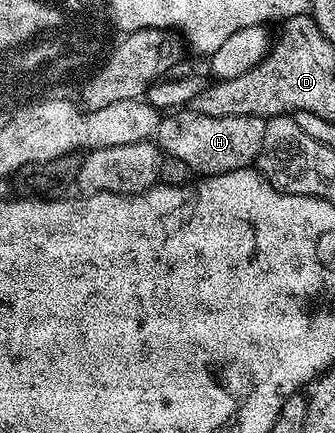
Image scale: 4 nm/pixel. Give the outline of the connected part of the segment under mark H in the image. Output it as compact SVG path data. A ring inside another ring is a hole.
M242 116L242 126L238 122L194 122L194 138L190 138L190 130L182 126L178 130L178 138L170 142L170 150L178 150L176 160L184 160L199 175L223 174L224 172L236 172L253 167L258 160L258 153L264 144L264 128L267 119L256 116Z

